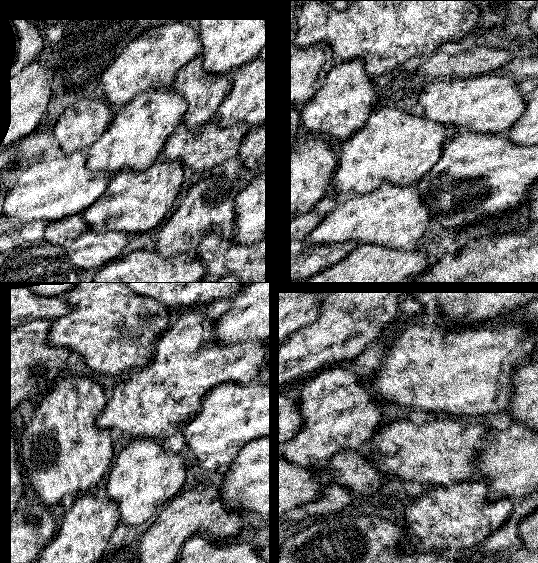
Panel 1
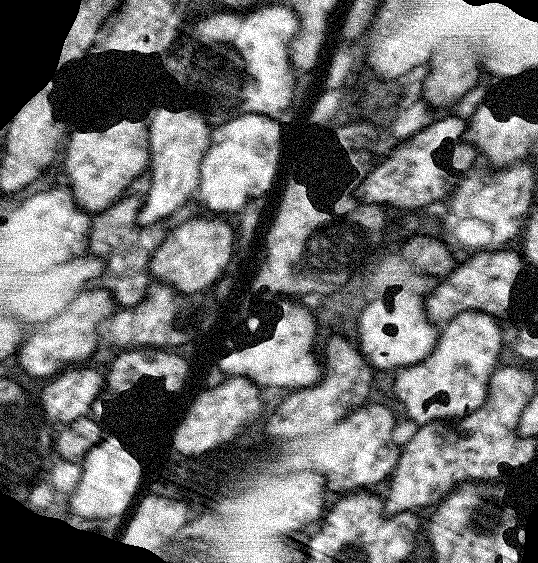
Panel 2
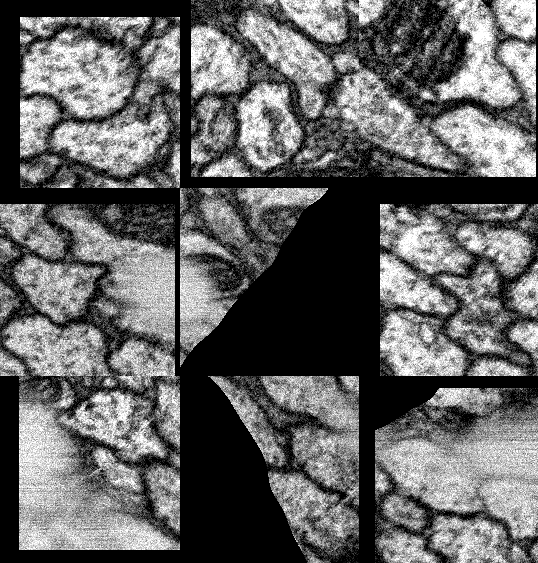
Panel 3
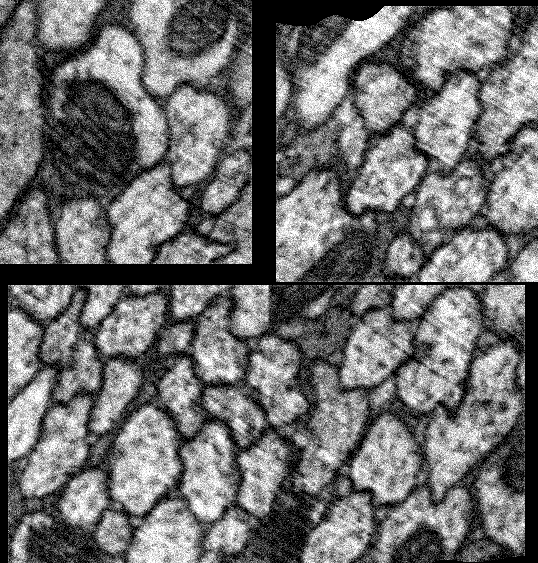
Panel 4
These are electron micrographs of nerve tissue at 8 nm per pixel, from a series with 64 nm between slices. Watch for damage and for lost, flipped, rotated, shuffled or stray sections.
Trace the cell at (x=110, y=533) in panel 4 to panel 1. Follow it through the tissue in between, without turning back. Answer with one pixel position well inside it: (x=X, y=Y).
(x=60, y=231)

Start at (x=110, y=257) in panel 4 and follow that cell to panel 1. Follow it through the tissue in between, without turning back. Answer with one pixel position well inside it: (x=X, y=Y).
(x=397, y=145)

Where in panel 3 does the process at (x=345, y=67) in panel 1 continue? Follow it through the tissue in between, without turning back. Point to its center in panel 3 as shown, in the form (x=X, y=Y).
(x=61, y=293)

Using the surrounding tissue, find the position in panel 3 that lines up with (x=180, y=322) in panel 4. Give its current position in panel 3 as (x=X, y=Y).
(x=2, y=258)

